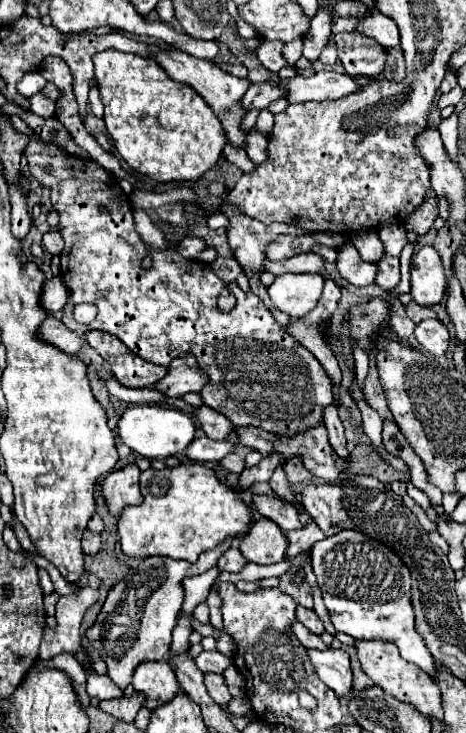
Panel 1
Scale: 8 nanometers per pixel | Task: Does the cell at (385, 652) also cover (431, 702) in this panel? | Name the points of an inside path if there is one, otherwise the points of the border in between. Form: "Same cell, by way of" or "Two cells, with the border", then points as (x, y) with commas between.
Same cell, by way of (429, 696)

